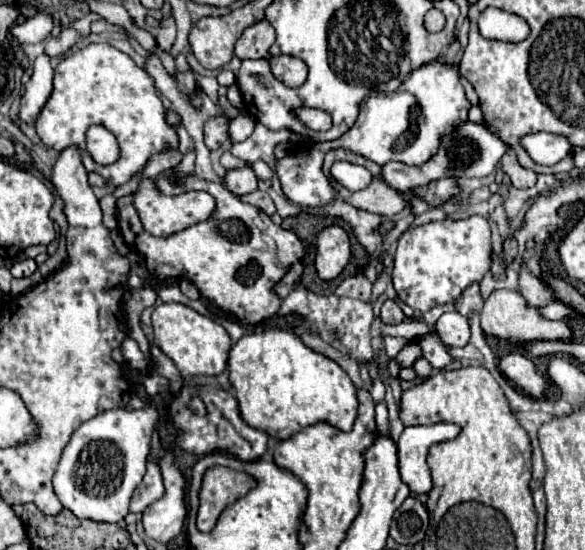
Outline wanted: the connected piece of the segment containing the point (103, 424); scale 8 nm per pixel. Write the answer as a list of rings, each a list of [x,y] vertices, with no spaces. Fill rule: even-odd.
[[[144,404],[138,410],[114,408],[80,424],[68,440],[58,468],[54,472],[54,490],[62,506],[76,518],[96,522],[124,522],[130,512],[130,500],[146,472],[146,456],[150,436],[158,424],[154,404]]]

